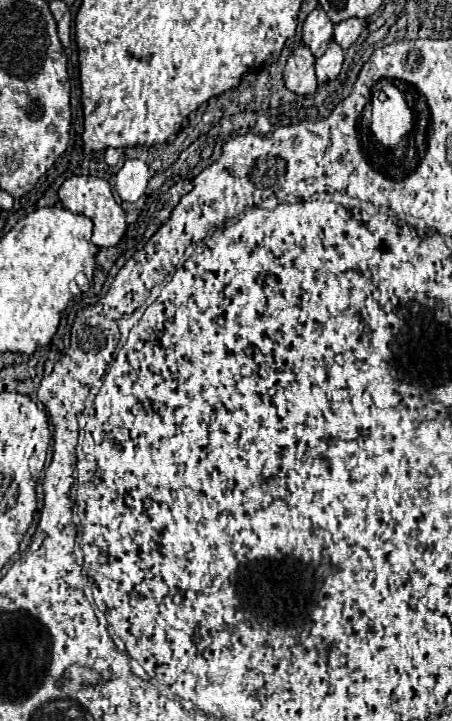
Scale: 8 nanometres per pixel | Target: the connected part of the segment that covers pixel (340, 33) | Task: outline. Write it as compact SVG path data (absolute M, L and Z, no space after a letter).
M348 18L348 20L334 26L334 42L340 44L340 48L346 50L360 36L362 28L364 28L364 20Z

